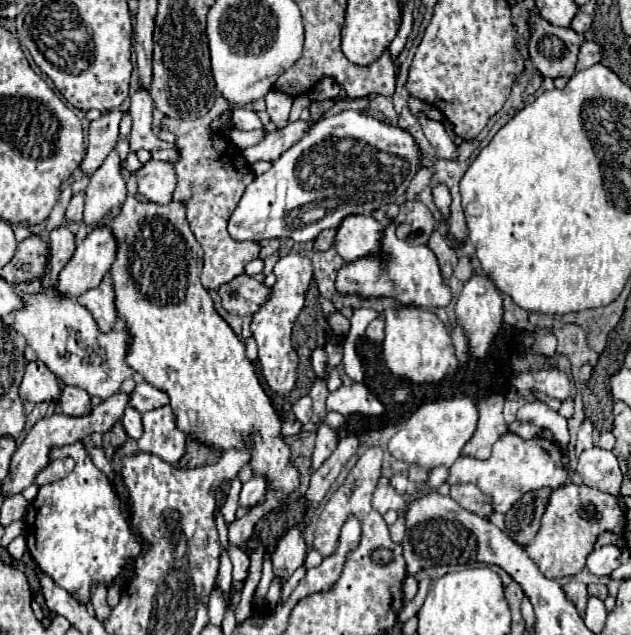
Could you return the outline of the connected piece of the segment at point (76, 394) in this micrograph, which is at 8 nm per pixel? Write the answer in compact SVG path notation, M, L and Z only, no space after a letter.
M64 387L60 407L70 417L82 417L82 415L88 415L92 411L92 401L90 401L90 395L84 389Z

